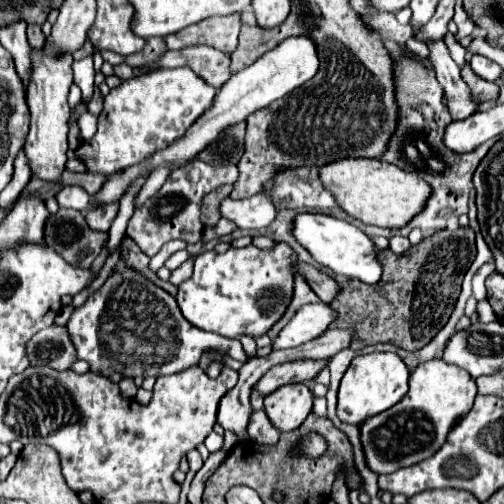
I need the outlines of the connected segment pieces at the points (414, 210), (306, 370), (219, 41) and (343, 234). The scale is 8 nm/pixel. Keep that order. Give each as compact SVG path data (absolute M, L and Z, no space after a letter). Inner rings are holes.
M348 158L326 164L320 170L324 188L328 188L338 200L340 206L356 220L382 228L402 228L426 206L426 200L432 194L432 188L416 174L404 172L384 160L364 160Z
M302 358L302 360L276 364L258 380L256 388L266 396L266 394L270 394L270 392L274 392L274 390L278 390L280 386L286 386L286 384L310 382L310 380L314 380L314 376L322 368L326 368L328 362L330 362L330 358L328 360L308 360L308 358Z
M238 14L216 16L216 18L202 20L196 26L184 28L180 34L168 36L166 44L170 50L206 44L220 52L232 52L232 48L236 48L236 44L238 44L238 32L240 32L240 16Z
M300 214L294 220L294 236L304 248L308 248L308 252L318 264L334 270L336 274L344 274L364 284L380 282L382 264L378 260L378 248L374 246L370 236L366 236L354 224L326 214Z

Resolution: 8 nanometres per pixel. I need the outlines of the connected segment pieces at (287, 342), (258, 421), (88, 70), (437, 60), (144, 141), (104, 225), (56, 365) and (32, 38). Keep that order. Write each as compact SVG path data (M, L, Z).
M324 302L306 304L296 312L290 324L280 332L272 348L280 350L280 348L294 348L294 346L306 344L316 336L322 336L328 330L328 326L336 320L336 316L338 312L332 310L330 304L324 304Z
M258 410L252 414L248 434L250 434L250 440L256 444L276 444L280 438L280 430L272 426L264 410Z
M92 56L82 58L78 62L72 62L72 74L74 74L74 84L82 90L82 100L84 104L90 102L92 98L92 88L94 88L94 66L92 66Z
M440 40L438 44L428 44L428 48L430 48L430 62L434 64L436 78L444 90L452 120L470 118L472 114L476 114L480 102L474 100L474 96L470 94L470 88L462 80L456 62L450 58L446 44Z
M174 68L174 70L156 70L132 80L122 82L118 88L110 90L110 94L104 98L104 108L98 116L98 132L90 142L82 142L82 146L76 150L76 156L84 160L90 172L106 172L114 174L120 170L126 170L130 166L136 166L144 162L148 156L152 156L156 150L162 150L170 146L174 140L182 138L186 130L212 106L216 88L200 80L190 68Z
M108 202L108 204L96 204L86 212L86 220L90 224L92 230L102 230L108 232L112 220L116 218L118 212L118 204L116 202Z
M52 324L28 340L26 358L32 366L68 370L76 362L76 350L72 348L68 330Z
M28 26L28 44L30 44L32 48L42 48L44 40L46 40L46 38L44 38L40 26Z

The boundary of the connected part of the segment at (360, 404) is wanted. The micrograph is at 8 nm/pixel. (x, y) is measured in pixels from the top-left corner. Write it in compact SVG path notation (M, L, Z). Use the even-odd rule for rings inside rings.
M376 352L376 354L356 356L350 362L350 366L340 382L338 410L336 410L338 418L346 424L360 426L366 418L392 408L408 392L408 376L410 376L410 372L408 372L406 364L394 352Z

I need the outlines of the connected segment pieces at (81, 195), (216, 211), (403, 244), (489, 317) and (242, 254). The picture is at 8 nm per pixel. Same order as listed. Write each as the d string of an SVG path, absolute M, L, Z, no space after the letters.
M66 186L56 196L60 208L74 208L74 210L86 210L90 206L90 196L81 186Z
M232 184L230 186L220 186L204 198L204 204L202 204L202 222L204 222L204 226L214 226L220 220L220 202L230 196L232 188L234 188Z
M390 236L390 250L394 254L406 254L408 248L410 248L408 238L404 238L404 236Z
M488 300L478 302L478 306L476 306L476 314L478 314L478 322L492 322L492 320L496 320L496 314L494 314L492 306L488 304Z
M276 242L270 250L260 250L252 244L246 248L228 248L224 254L210 250L194 258L194 274L178 286L176 300L184 318L200 330L210 330L228 338L258 338L266 334L284 316L294 292L296 264L298 260L294 256L294 250L284 242Z

